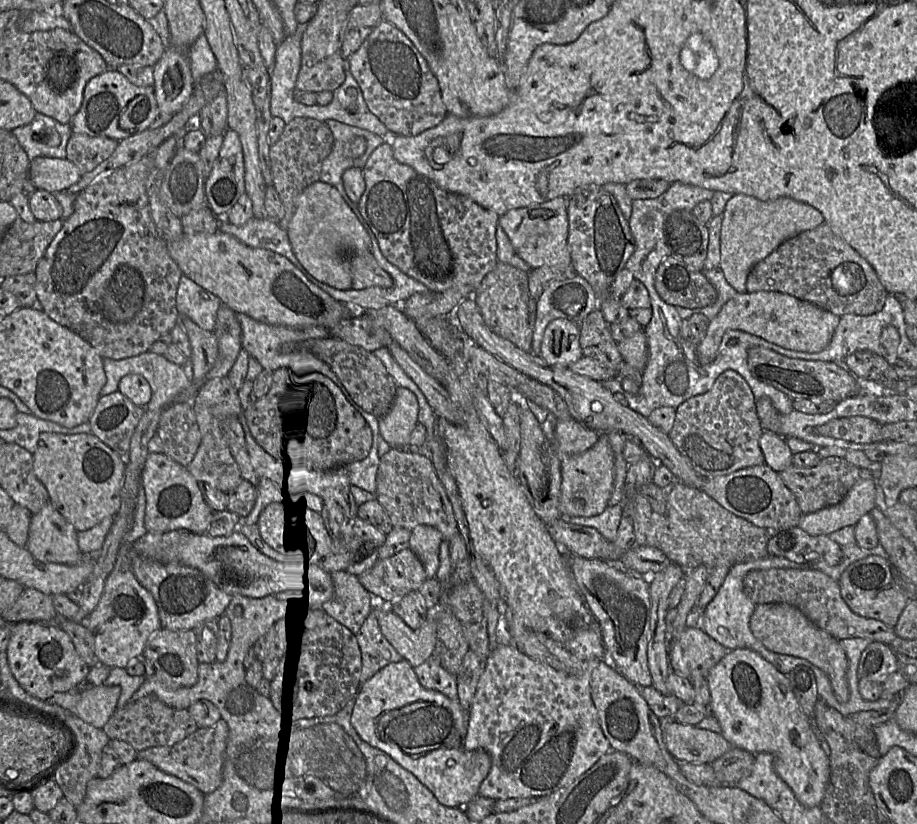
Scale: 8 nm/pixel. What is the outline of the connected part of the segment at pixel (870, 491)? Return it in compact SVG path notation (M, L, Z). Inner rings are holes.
M859 479L837 504L802 514L798 527L810 535L829 535L846 526L855 526L860 518L876 507L873 479Z

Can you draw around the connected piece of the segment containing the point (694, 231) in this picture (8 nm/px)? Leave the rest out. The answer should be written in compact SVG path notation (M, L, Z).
M689 210L672 212L665 220L664 235L671 249L671 256L684 261L696 271L703 271L707 256L709 233L707 225L701 223Z

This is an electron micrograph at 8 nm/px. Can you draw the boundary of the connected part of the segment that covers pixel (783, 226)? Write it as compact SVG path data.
M734 194L722 214L720 263L727 282L738 292L745 293L751 269L786 240L812 230L824 223L820 211L789 197L762 201L744 194Z

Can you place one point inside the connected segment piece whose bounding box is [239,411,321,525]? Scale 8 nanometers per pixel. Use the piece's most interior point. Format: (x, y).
(274, 485)

